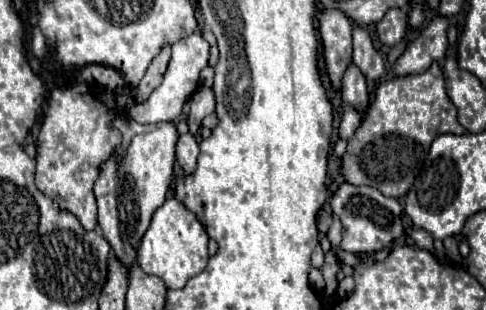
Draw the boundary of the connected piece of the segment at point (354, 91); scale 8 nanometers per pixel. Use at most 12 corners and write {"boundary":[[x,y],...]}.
{"boundary":[[352,64],[342,80],[342,102],[366,112],[368,90]]}

